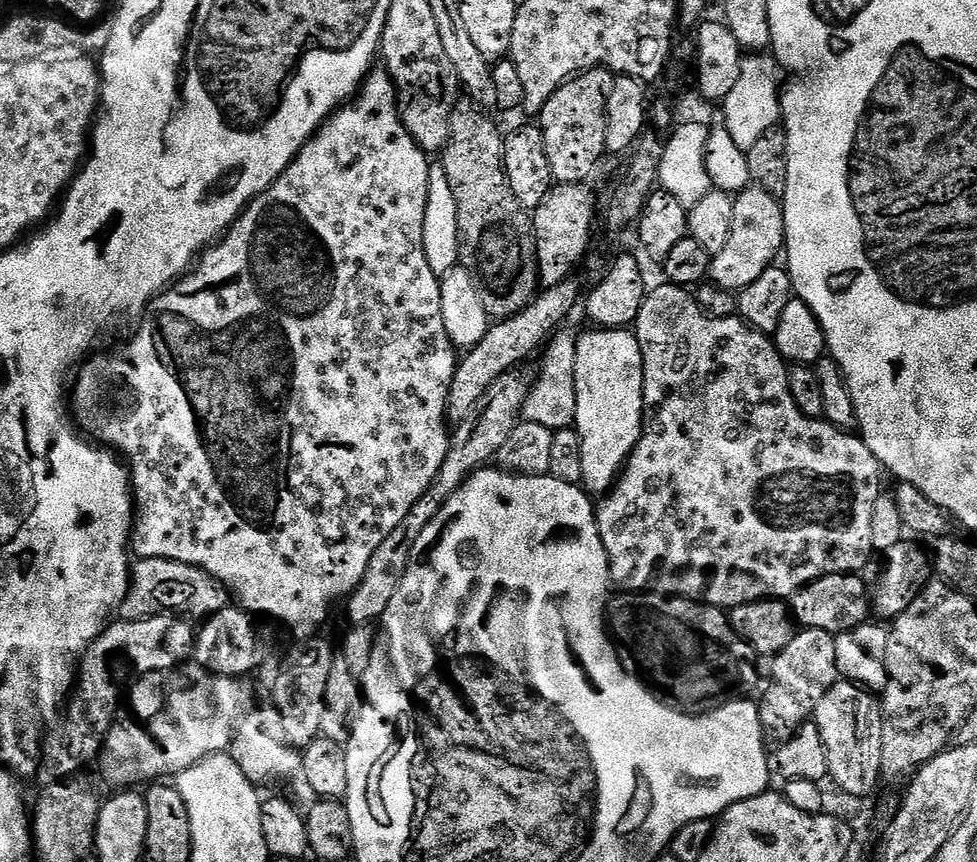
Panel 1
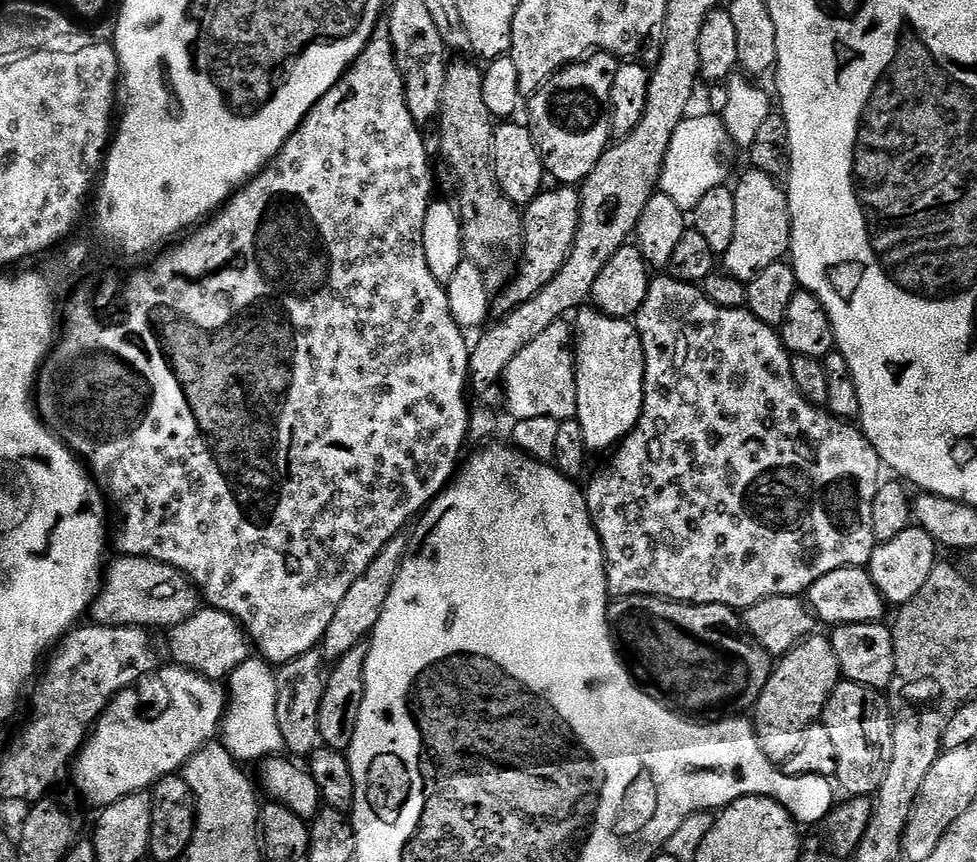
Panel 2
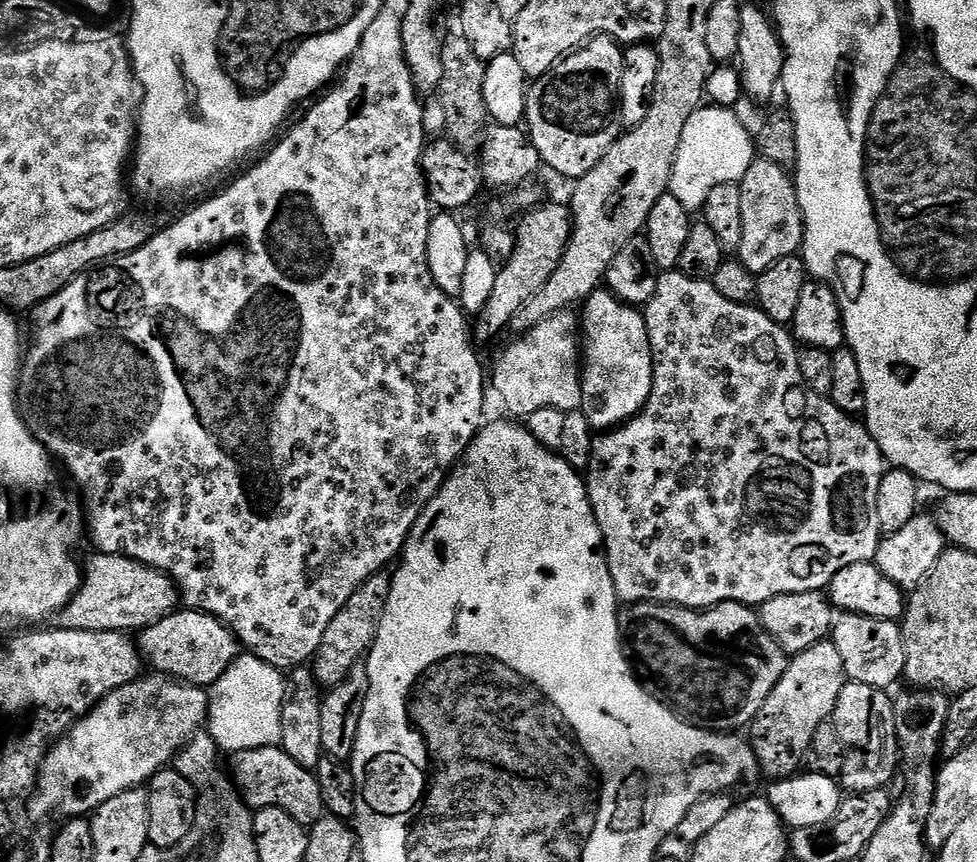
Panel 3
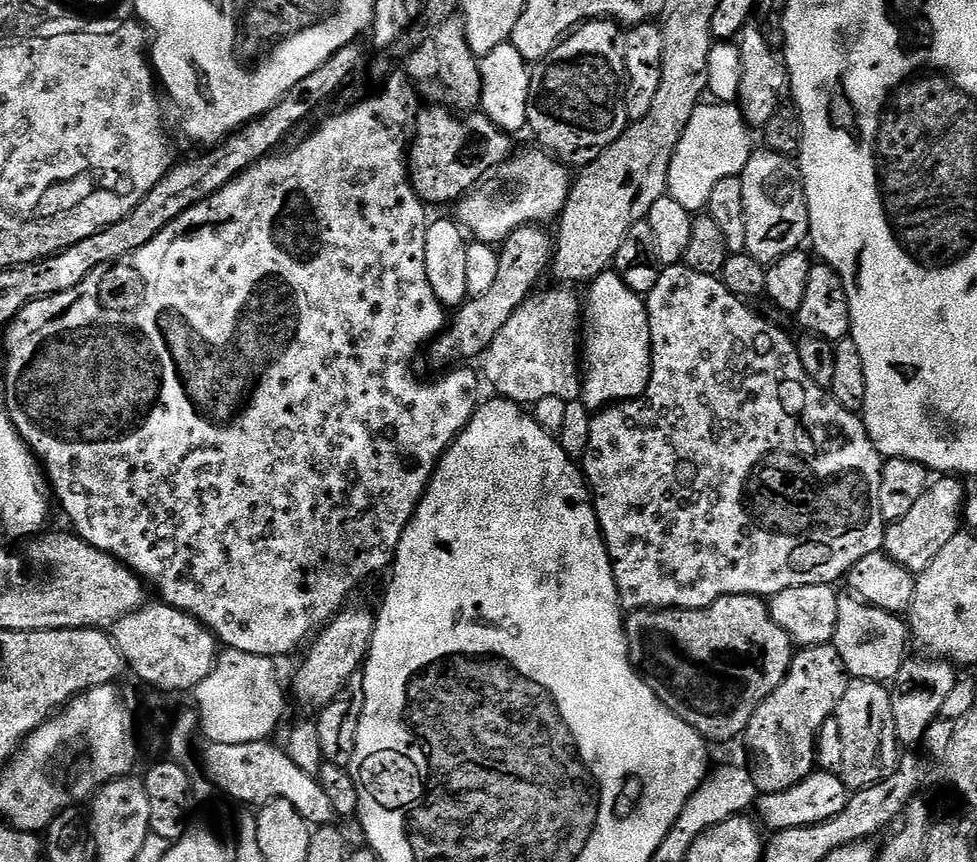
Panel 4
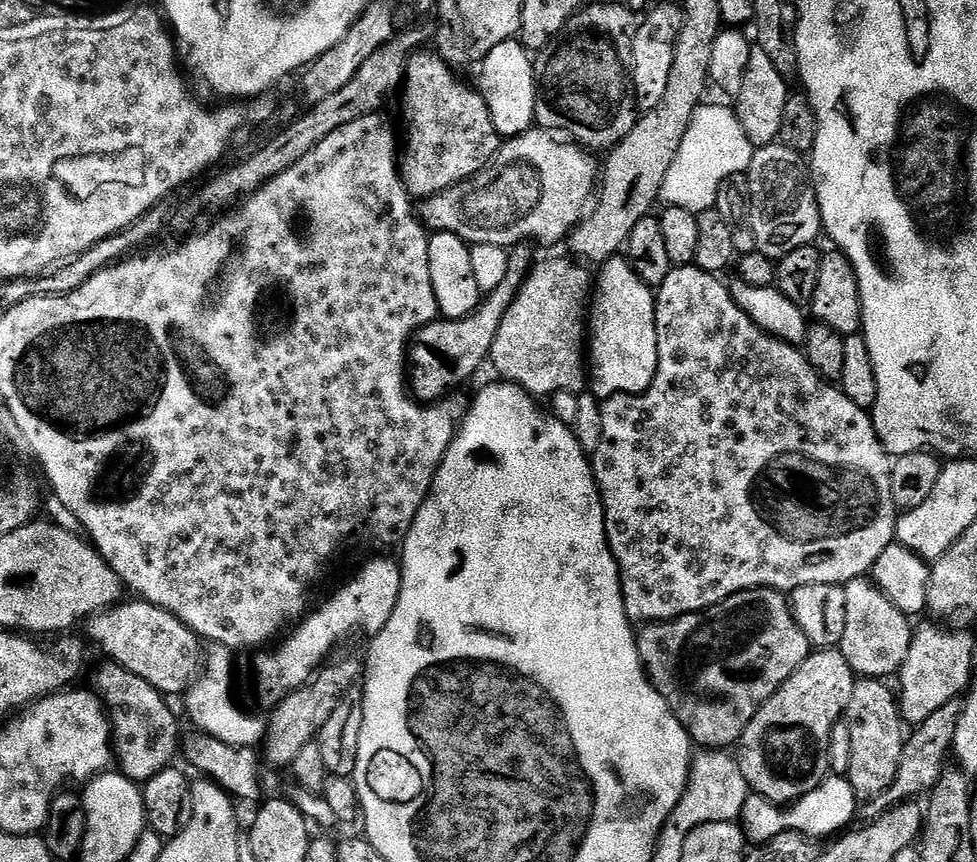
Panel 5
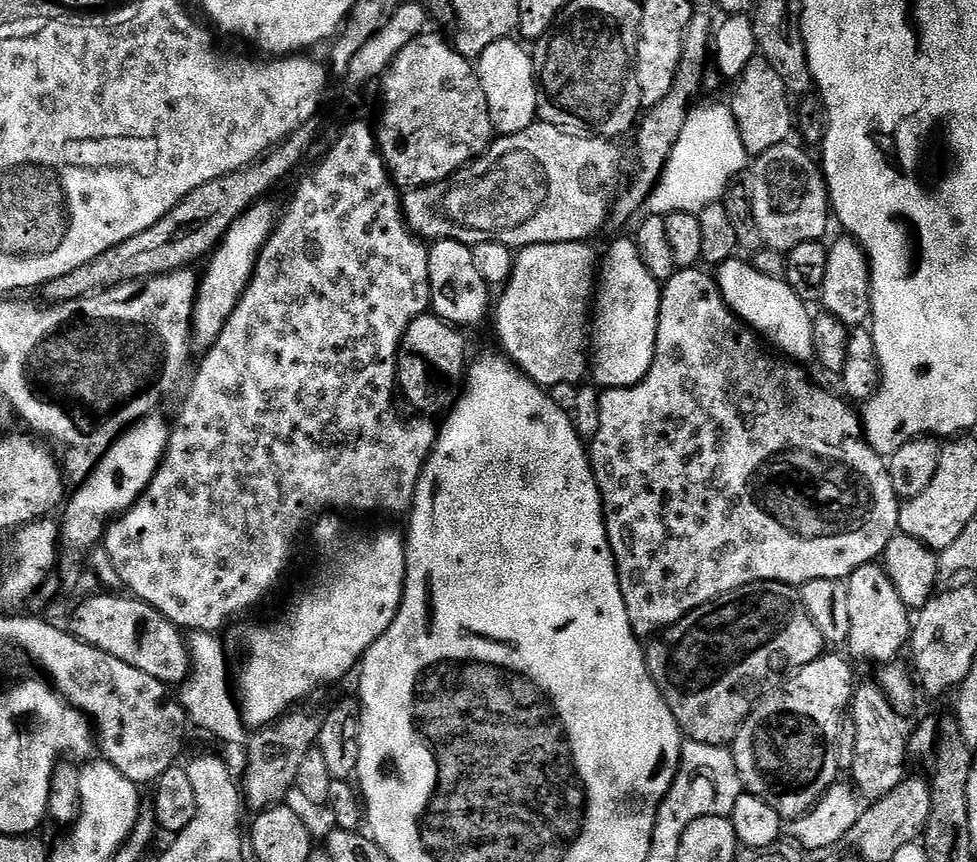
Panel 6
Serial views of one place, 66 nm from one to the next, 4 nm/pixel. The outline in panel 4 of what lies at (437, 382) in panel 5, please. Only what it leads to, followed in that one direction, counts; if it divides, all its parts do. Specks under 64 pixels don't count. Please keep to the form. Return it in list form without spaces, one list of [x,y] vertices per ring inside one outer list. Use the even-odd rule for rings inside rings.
[[[528,224],[525,228],[519,228],[514,234],[510,234],[502,242],[499,249],[498,278],[494,280],[494,286],[486,290],[486,294],[474,296],[460,305],[456,316],[451,317],[450,323],[444,331],[432,341],[432,364],[436,370],[451,370],[472,359],[483,357],[487,352],[490,342],[498,338],[502,326],[510,322],[514,310],[522,306],[533,292],[537,291],[540,279],[552,267],[552,254],[554,251],[554,236],[544,226]]]

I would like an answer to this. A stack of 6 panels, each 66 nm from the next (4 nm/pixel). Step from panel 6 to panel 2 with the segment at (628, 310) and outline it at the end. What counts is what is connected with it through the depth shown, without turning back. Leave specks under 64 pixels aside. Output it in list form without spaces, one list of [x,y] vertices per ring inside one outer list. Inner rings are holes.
[[[585,306],[575,313],[574,336],[578,341],[574,348],[576,354],[576,389],[578,390],[578,410],[576,411],[575,419],[579,420],[582,426],[582,432],[587,440],[588,448],[593,453],[604,451],[607,453],[609,450],[615,449],[620,441],[635,428],[644,409],[644,347],[642,346],[642,338],[640,337],[640,331],[636,329],[635,323],[631,319],[607,316],[606,313],[601,312],[595,306]]]

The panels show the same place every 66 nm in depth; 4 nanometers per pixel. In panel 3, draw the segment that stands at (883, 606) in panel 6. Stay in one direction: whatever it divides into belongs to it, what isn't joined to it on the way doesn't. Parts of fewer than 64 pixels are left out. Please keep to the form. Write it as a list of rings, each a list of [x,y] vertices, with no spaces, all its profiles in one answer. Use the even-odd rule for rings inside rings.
[[[853,612],[837,615],[830,639],[838,646],[838,654],[842,654],[845,677],[858,684],[891,689],[891,684],[904,675],[904,639],[900,629],[895,620],[875,620]]]

